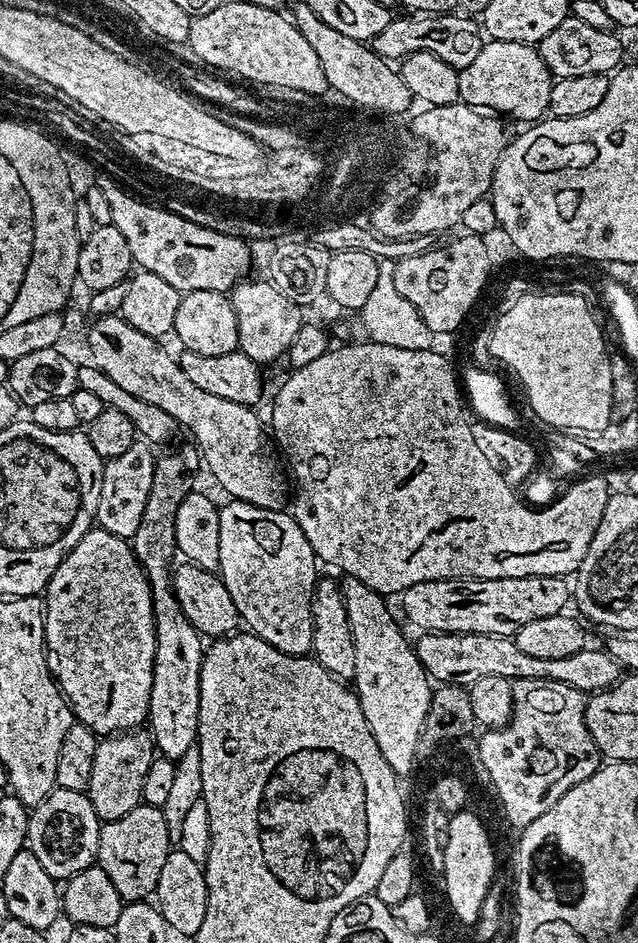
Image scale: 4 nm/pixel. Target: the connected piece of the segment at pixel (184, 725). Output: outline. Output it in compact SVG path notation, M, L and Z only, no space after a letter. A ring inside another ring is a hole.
M192 446L181 452L172 452L169 456L161 455L157 459L154 482L150 486L150 498L146 498L142 524L130 541L138 562L148 576L154 606L156 653L146 728L152 737L155 751L173 762L180 762L191 748L193 751L197 747L200 671L206 644L196 627L188 621L186 614L182 614L182 606L178 606L172 589L170 569L174 564L172 556L177 555L174 514L178 510L178 502L182 502L182 498L186 498L186 494L192 491L192 477L201 467L199 451Z

